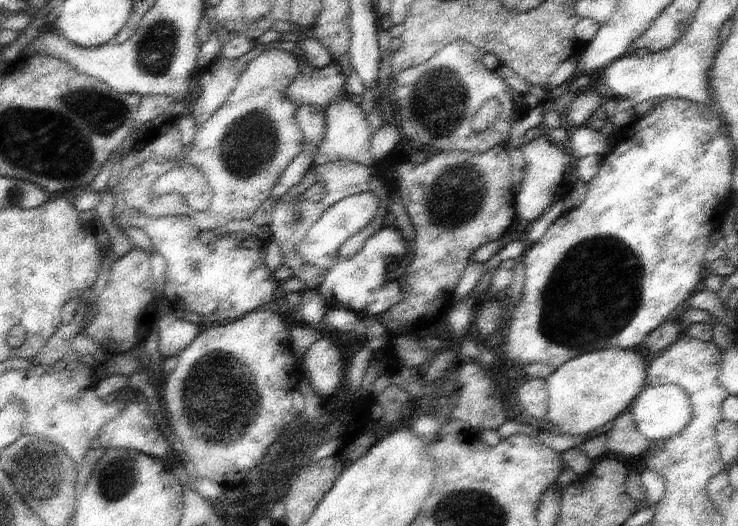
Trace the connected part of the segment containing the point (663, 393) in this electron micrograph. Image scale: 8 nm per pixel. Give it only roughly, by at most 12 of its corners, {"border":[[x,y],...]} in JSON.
{"border":[[679,384],[647,386],[629,408],[639,432],[667,440],[693,420]]}

